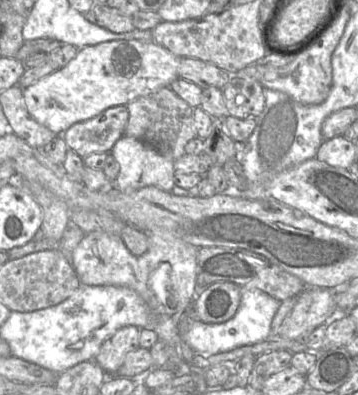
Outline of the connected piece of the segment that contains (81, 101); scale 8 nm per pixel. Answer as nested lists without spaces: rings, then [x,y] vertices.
[[[112,40],[97,45],[78,49],[78,53],[68,65],[45,76],[23,90],[23,97],[28,113],[41,125],[58,136],[73,124],[88,120],[106,109],[127,105],[128,103],[155,92],[163,87],[170,87],[178,78],[179,59],[166,48],[153,41]]]

